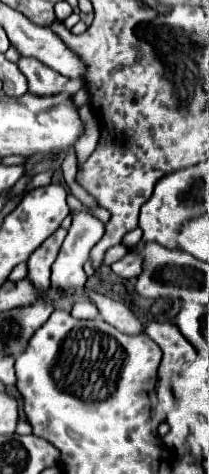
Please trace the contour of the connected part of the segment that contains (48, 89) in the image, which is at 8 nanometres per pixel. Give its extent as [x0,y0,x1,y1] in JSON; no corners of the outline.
[18,57,83,97]

